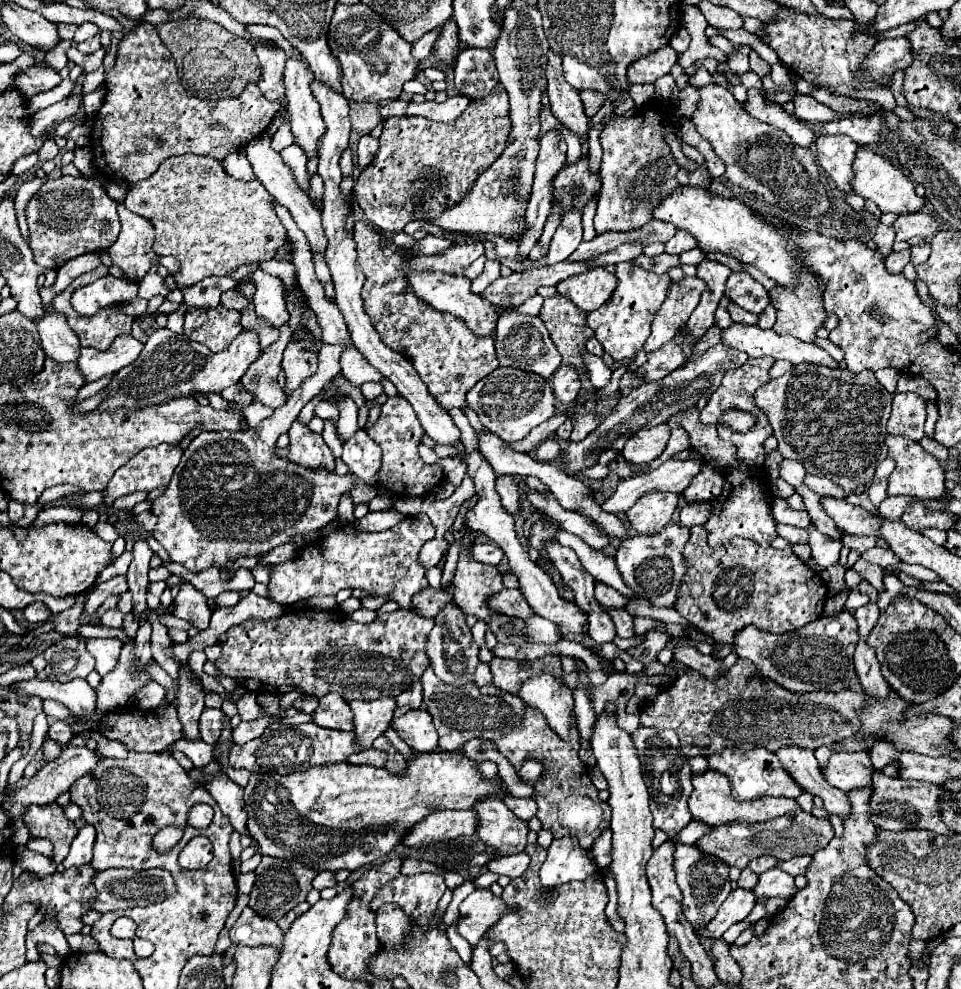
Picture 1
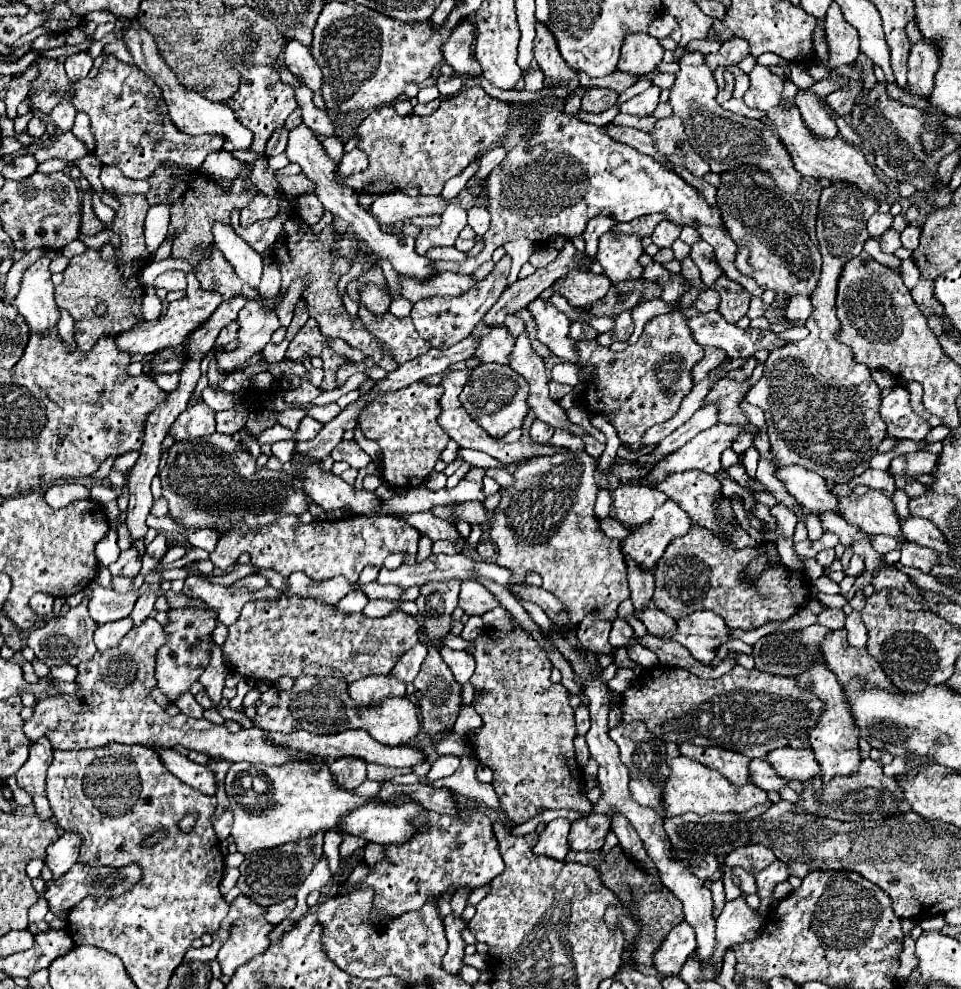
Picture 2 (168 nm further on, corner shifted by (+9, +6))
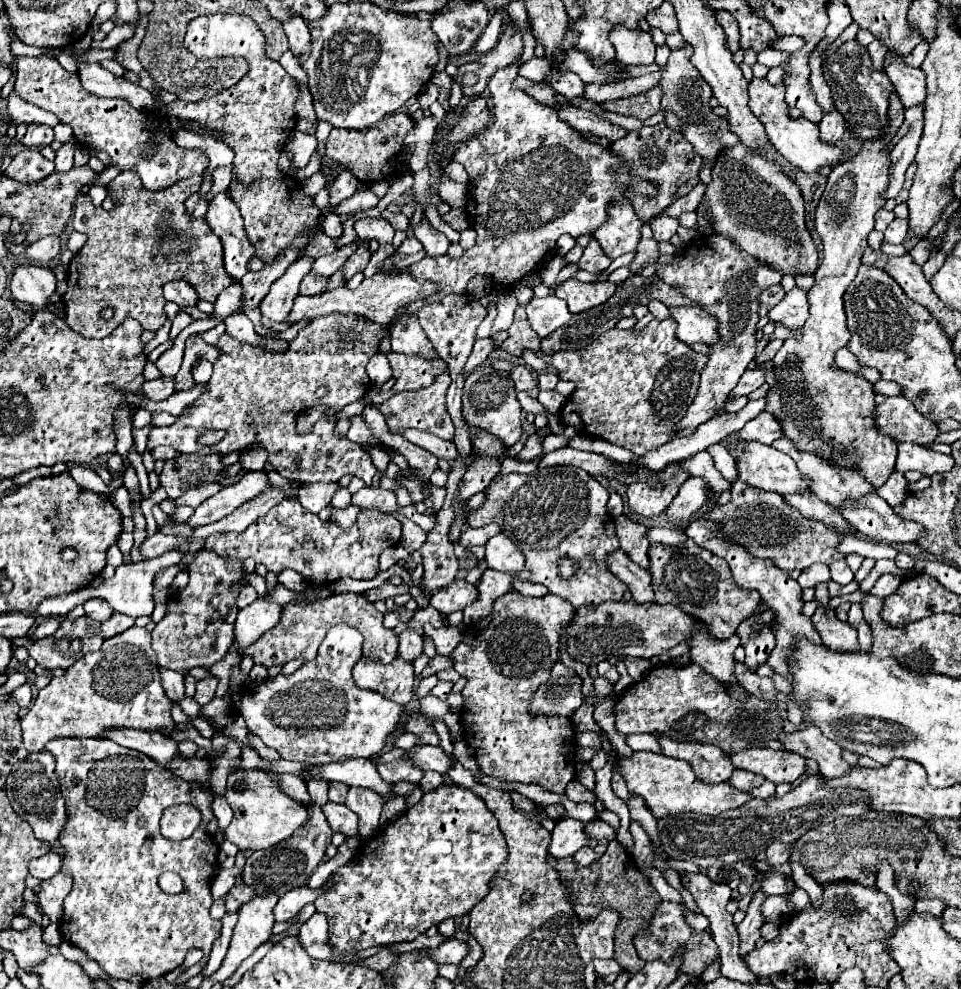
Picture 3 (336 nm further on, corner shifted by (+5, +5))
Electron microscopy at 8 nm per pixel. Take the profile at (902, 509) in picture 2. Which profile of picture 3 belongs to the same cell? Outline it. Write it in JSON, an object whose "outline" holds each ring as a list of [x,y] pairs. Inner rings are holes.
{"outline":[[[892,472],[890,478],[886,480],[886,484],[876,490],[876,494],[882,496],[882,498],[886,498],[886,502],[888,502],[890,506],[898,506],[898,504],[906,498],[906,494],[908,494],[906,484],[908,484],[908,482],[906,482],[904,474]]]}

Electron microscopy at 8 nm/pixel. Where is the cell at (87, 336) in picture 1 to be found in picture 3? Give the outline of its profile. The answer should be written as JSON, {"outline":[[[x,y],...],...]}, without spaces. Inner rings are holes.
{"outline":[[[120,172],[108,186],[108,198],[114,202],[112,210],[104,210],[104,208],[96,208],[90,202],[88,194],[80,194],[76,198],[74,204],[74,218],[72,218],[72,226],[76,232],[82,232],[88,236],[88,242],[84,244],[84,248],[74,254],[70,266],[68,266],[68,290],[64,294],[64,308],[66,308],[66,324],[78,332],[84,338],[104,338],[108,336],[114,326],[106,324],[106,320],[100,318],[100,310],[106,306],[114,308],[114,324],[120,324],[124,318],[136,318],[144,330],[158,330],[162,326],[162,322],[166,320],[164,314],[164,296],[162,296],[162,284],[176,280],[176,278],[186,278],[194,290],[198,292],[198,296],[202,300],[214,302],[214,298],[228,286],[236,284],[234,278],[230,278],[230,274],[226,274],[224,270],[224,262],[222,262],[222,244],[218,242],[218,236],[210,230],[210,226],[206,226],[204,218],[192,218],[190,214],[186,214],[184,208],[184,200],[192,194],[198,192],[202,184],[202,176],[198,178],[184,178],[182,182],[176,182],[172,188],[160,190],[160,192],[150,192],[142,186],[140,178],[134,172]],[[170,210],[172,212],[172,228],[170,232],[166,232],[164,236],[156,236],[160,234],[156,230],[156,222],[160,218],[162,212]]]}

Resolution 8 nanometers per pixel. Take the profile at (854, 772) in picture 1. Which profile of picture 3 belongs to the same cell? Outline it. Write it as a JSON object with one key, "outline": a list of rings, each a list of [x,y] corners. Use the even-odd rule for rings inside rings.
{"outline":[[[748,748],[738,754],[730,754],[734,766],[764,776],[774,784],[796,782],[806,770],[806,758],[796,752],[772,750],[772,748]]]}

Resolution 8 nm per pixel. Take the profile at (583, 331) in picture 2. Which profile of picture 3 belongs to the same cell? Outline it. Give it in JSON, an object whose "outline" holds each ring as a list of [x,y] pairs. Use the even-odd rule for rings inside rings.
{"outline":[[[656,274],[650,276],[650,278],[644,278],[644,276],[630,276],[626,278],[624,282],[620,282],[620,286],[616,288],[616,292],[612,294],[612,298],[609,298],[604,304],[599,305],[586,312],[580,312],[580,314],[574,314],[572,320],[562,326],[562,330],[556,330],[554,334],[550,334],[550,338],[544,338],[542,340],[542,354],[550,354],[554,350],[578,350],[582,346],[588,346],[590,342],[594,342],[598,336],[604,332],[614,328],[620,318],[624,316],[632,316],[632,308],[636,304],[648,304],[650,300],[658,300],[666,306],[694,306],[694,302],[690,298],[686,298],[676,286],[670,286],[666,284],[662,278],[658,278]]]}

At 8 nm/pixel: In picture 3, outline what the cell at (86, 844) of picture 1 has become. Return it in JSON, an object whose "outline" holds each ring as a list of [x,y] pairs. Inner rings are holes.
{"outline":[[[52,850],[30,862],[30,874],[40,880],[46,880],[46,878],[52,878],[54,874],[58,874],[62,870],[62,866],[64,866],[64,854]]]}

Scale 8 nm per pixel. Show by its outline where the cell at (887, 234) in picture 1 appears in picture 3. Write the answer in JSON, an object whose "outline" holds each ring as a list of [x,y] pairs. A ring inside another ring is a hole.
{"outline":[[[878,210],[878,214],[876,214],[876,230],[878,232],[884,232],[886,230],[886,226],[894,220],[896,216],[894,216],[894,212],[888,212],[888,210]]]}

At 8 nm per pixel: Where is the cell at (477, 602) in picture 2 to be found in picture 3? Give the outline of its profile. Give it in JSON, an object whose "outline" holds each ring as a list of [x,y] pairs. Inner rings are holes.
{"outline":[[[456,580],[446,590],[438,590],[438,594],[430,596],[430,606],[442,614],[450,614],[456,610],[464,610],[472,602],[478,600],[478,588],[468,584],[466,580]]]}

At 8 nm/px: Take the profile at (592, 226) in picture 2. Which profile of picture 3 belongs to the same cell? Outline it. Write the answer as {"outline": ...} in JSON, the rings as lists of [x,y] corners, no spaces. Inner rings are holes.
{"outline":[[[596,238],[590,240],[590,244],[584,248],[584,254],[580,258],[580,268],[588,270],[588,272],[602,272],[610,266],[610,258],[606,258],[606,254],[602,254],[600,244],[596,242]]]}

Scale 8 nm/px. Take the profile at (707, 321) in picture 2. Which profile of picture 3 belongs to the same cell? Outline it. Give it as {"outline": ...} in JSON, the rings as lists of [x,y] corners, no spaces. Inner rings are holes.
{"outline":[[[692,306],[692,308],[670,308],[672,318],[678,322],[678,330],[676,336],[682,338],[682,342],[686,344],[716,344],[720,342],[720,334],[718,334],[718,318],[714,318],[712,314],[708,314],[706,310]]]}

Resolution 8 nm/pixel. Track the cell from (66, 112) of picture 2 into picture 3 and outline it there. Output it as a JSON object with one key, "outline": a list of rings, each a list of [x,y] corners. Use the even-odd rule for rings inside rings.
{"outline":[[[70,138],[66,144],[62,144],[58,150],[56,150],[56,170],[58,172],[66,172],[74,166],[74,150],[78,148],[80,144],[76,142],[76,138]]]}

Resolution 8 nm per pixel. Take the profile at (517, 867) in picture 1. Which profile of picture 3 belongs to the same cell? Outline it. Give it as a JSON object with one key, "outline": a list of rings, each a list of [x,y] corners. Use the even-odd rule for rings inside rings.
{"outline":[[[442,784],[424,792],[422,800],[414,804],[408,814],[398,818],[398,822],[386,830],[378,830],[376,838],[360,850],[352,864],[336,870],[336,884],[314,900],[316,912],[328,916],[330,942],[342,952],[408,942],[424,934],[430,926],[472,910],[476,902],[488,894],[490,880],[496,876],[498,868],[506,864],[506,856],[506,840],[482,798],[462,786]]]}

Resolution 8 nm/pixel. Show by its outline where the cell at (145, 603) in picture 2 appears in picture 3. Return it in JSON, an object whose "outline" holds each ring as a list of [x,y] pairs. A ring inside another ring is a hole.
{"outline":[[[170,566],[168,570],[160,570],[156,574],[156,580],[154,580],[154,590],[166,590],[166,588],[170,588],[170,584],[172,584],[172,580],[174,580],[176,574],[178,574],[178,566]]]}

